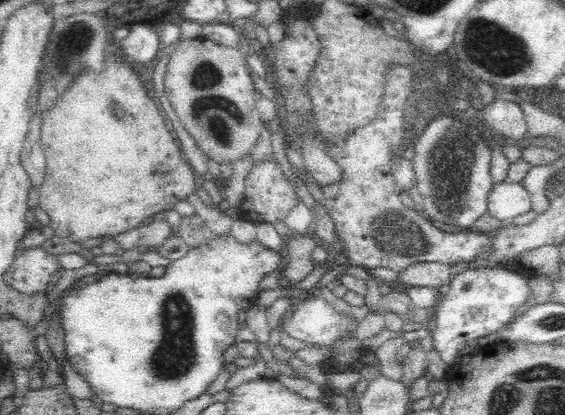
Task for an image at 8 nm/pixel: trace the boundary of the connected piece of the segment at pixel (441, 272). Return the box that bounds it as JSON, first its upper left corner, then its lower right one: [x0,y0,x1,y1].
[398,262,452,287]

